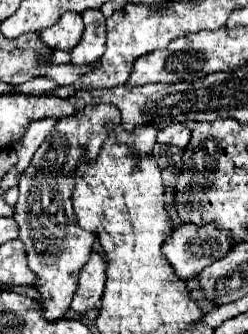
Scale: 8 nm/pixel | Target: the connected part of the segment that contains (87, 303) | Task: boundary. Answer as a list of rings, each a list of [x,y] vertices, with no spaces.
[[[91,251],[89,261],[85,263],[83,271],[79,273],[77,291],[71,301],[73,311],[85,313],[99,303],[99,299],[103,295],[103,287],[105,287],[105,269],[107,269],[107,263],[101,257],[101,253]]]

